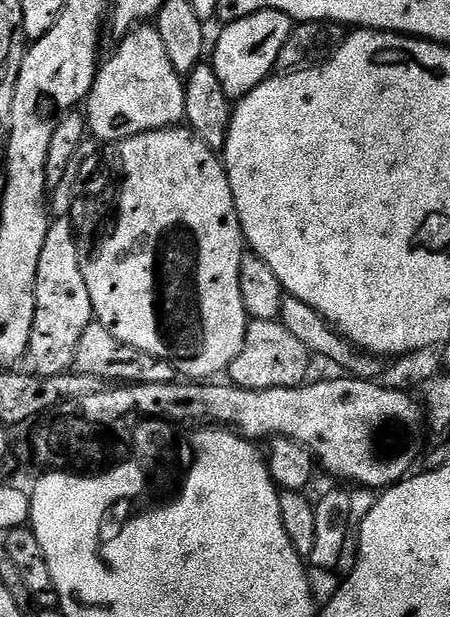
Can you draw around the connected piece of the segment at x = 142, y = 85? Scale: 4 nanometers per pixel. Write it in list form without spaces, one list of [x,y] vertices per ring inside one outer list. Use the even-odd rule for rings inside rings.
[[[142,24],[140,26],[134,26],[128,34],[124,35],[120,39],[121,42],[117,46],[117,51],[110,56],[109,59],[100,63],[97,75],[93,81],[93,87],[89,93],[89,97],[85,99],[83,103],[83,113],[87,123],[87,130],[90,135],[93,134],[98,138],[99,141],[105,142],[104,144],[112,144],[119,140],[127,140],[131,136],[139,136],[143,132],[155,132],[156,130],[166,130],[168,126],[175,126],[185,122],[185,82],[183,81],[182,75],[176,74],[173,70],[171,60],[167,57],[167,48],[163,48],[163,36],[159,36],[156,25],[153,24]]]

